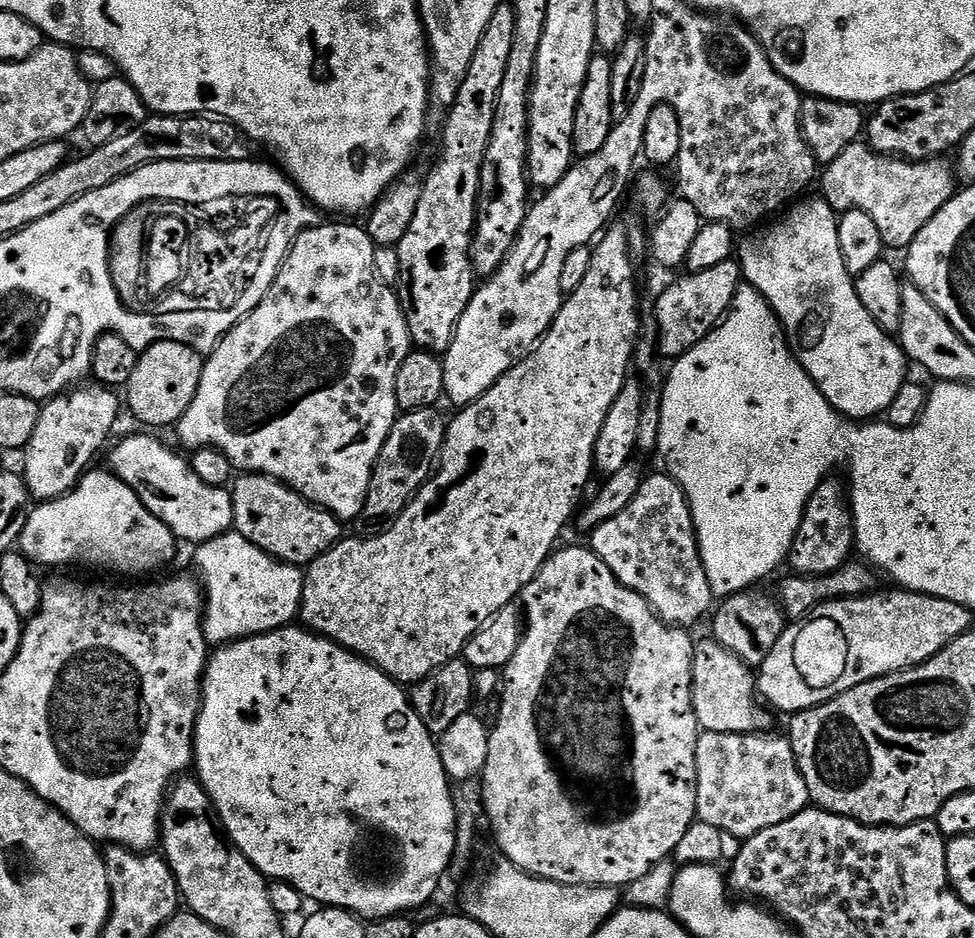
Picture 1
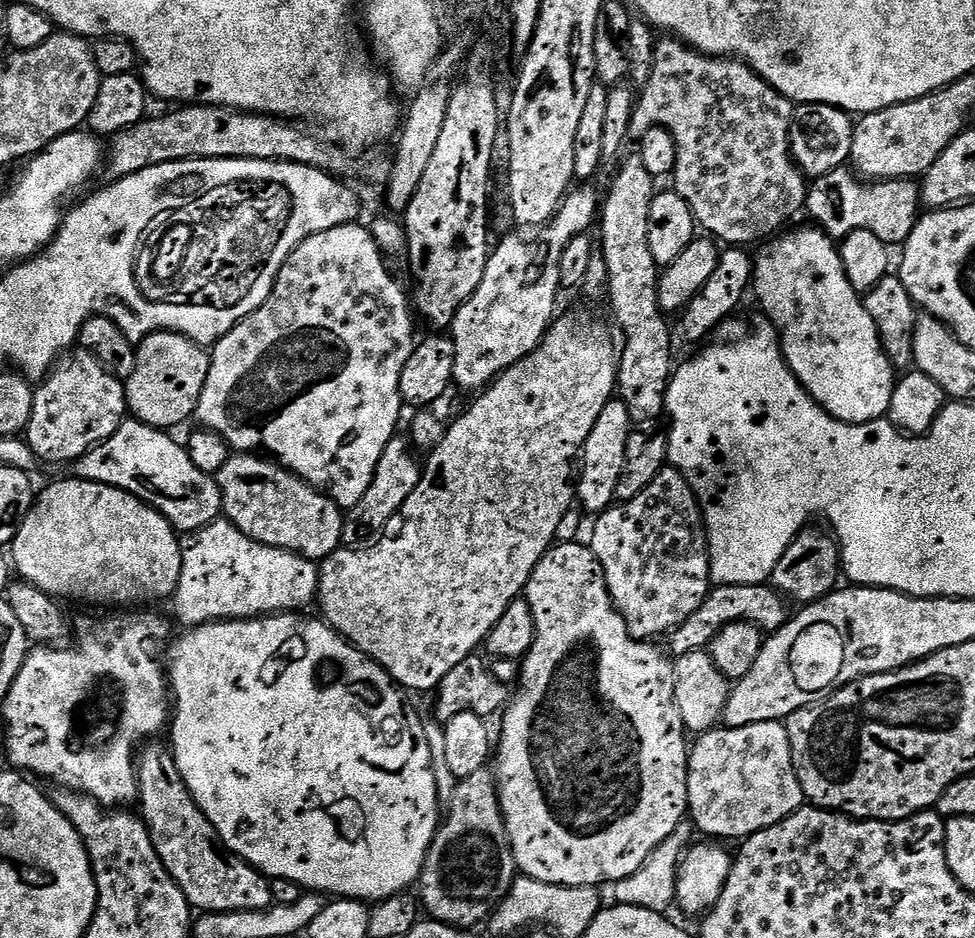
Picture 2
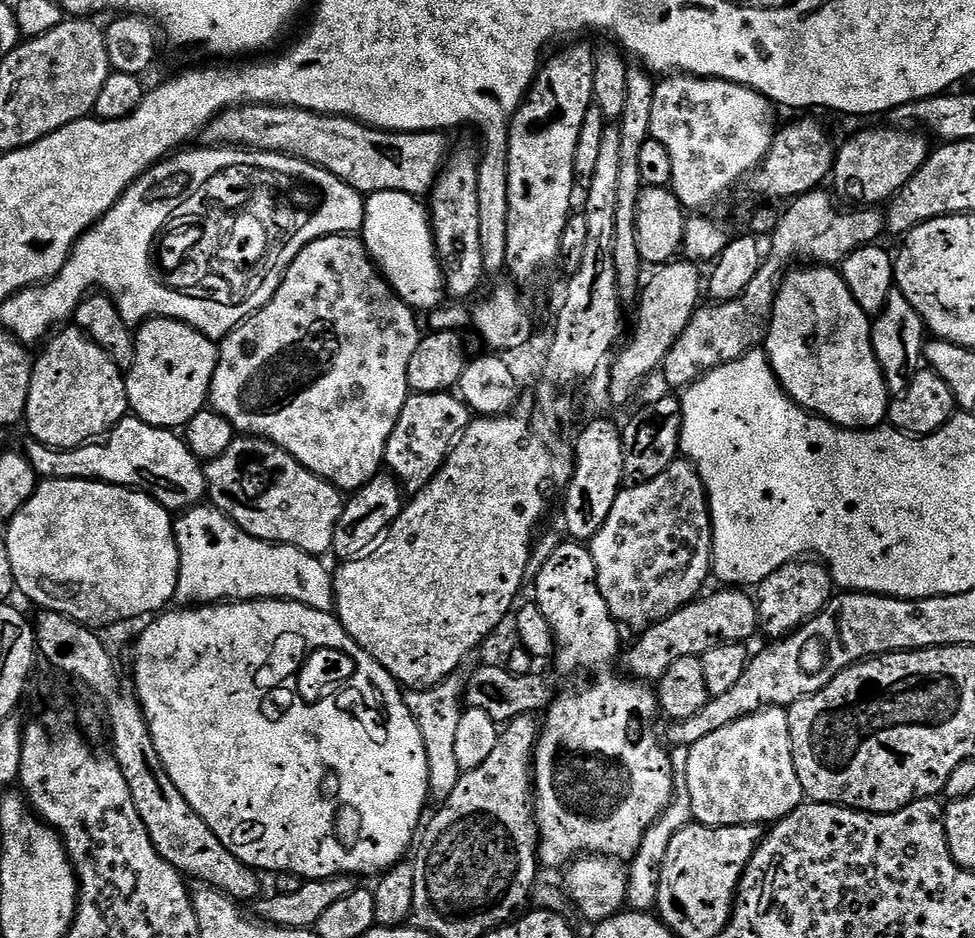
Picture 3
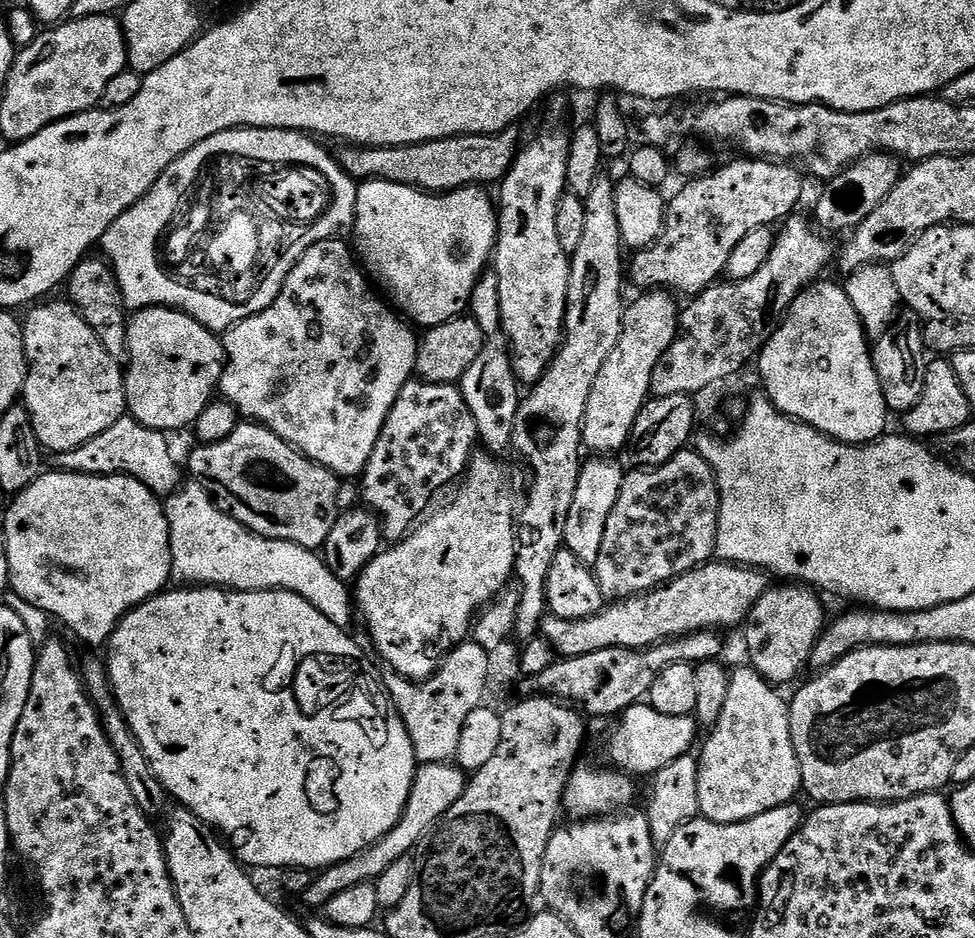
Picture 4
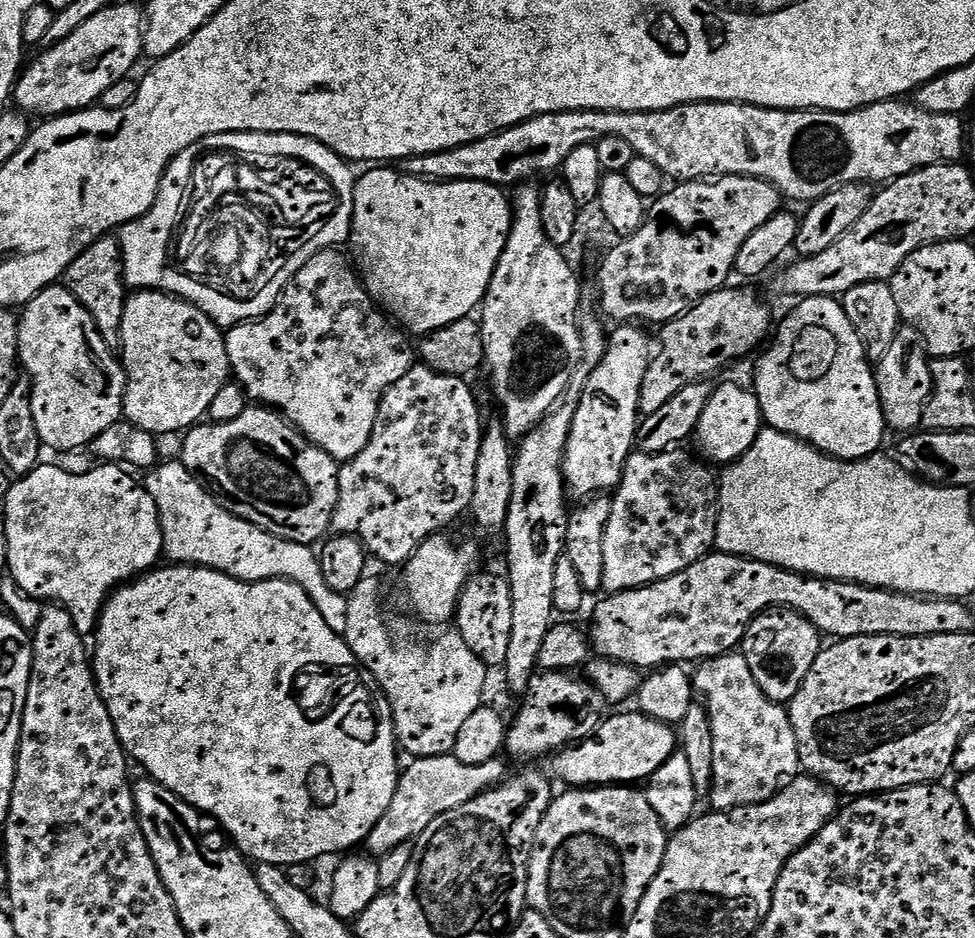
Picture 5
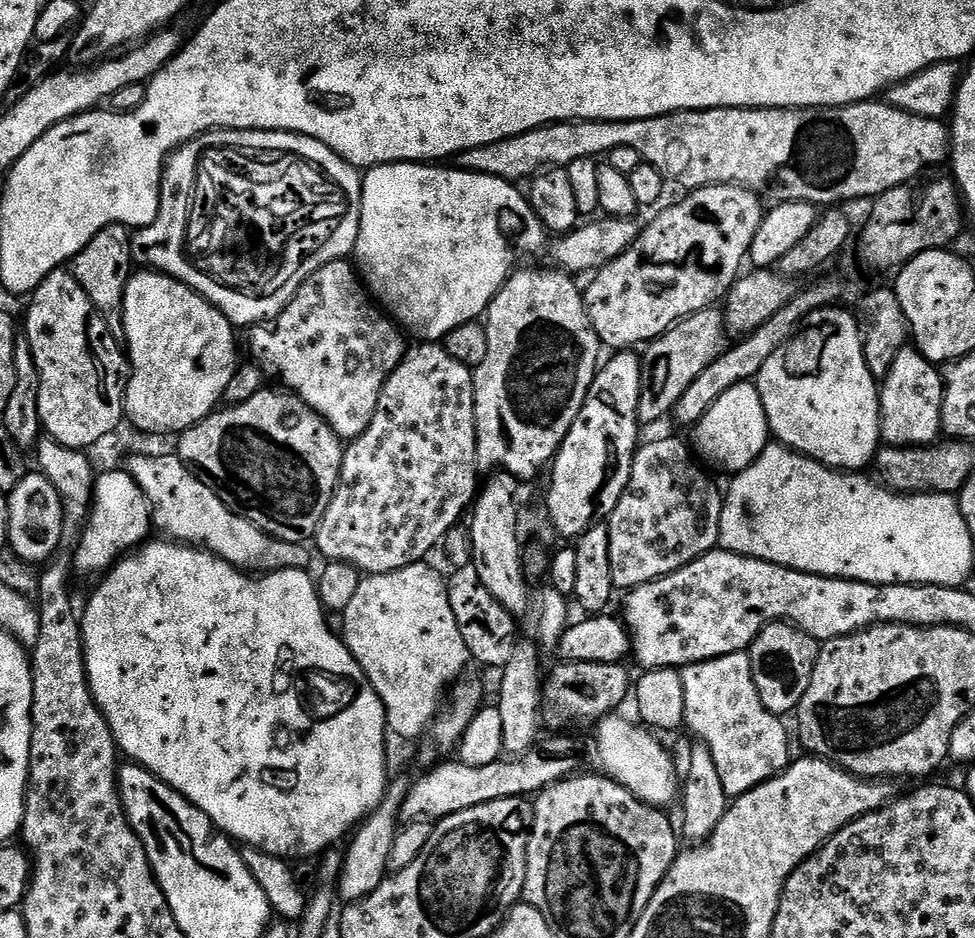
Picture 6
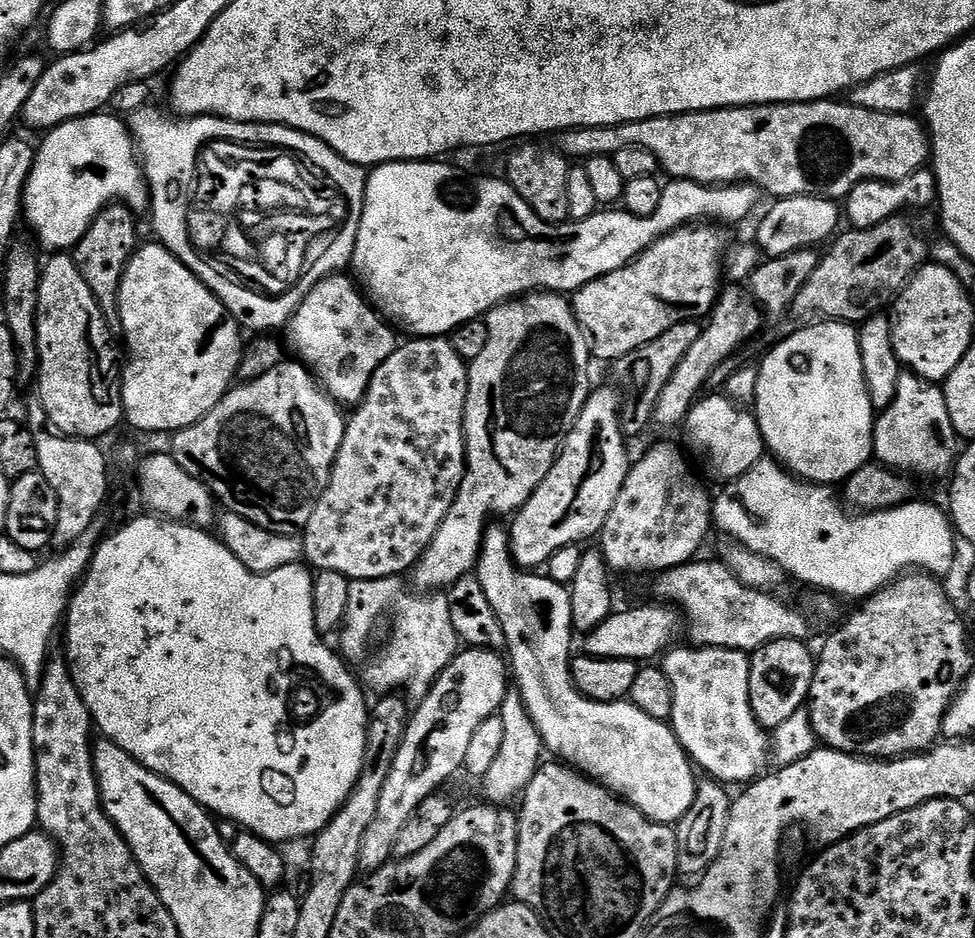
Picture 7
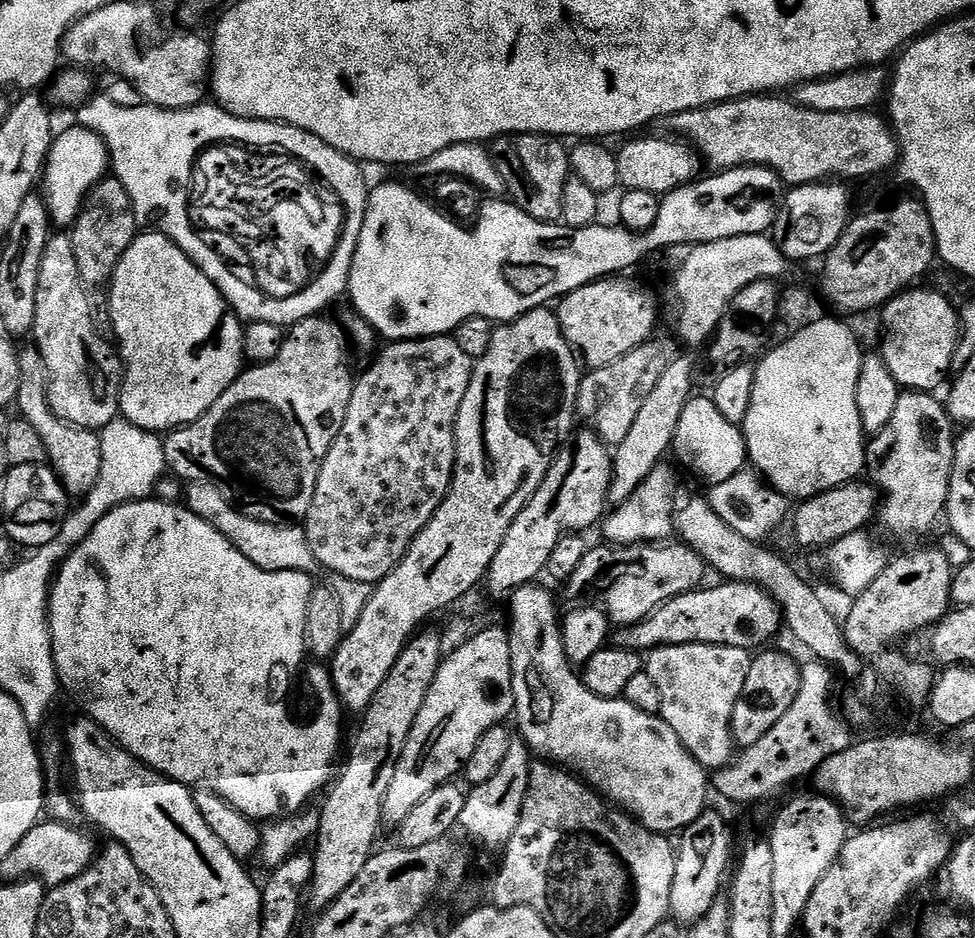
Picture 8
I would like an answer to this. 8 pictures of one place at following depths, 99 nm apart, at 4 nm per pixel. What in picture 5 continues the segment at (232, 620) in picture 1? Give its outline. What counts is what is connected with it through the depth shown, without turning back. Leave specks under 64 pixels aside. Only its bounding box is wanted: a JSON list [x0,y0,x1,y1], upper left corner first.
[147,460,348,634]

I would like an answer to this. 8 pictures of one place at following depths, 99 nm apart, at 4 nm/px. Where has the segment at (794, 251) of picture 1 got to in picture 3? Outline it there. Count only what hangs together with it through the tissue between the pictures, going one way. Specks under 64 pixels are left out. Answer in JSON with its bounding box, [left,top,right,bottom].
[766,266,890,428]

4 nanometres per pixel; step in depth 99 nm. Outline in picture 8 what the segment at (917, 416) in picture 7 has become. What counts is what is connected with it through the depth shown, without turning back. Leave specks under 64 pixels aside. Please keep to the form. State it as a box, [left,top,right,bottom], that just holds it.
[866,391,957,536]

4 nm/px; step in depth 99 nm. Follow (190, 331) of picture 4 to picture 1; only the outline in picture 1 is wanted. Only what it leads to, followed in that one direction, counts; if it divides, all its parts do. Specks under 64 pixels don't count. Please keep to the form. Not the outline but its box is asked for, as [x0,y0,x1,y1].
[126,342,205,428]

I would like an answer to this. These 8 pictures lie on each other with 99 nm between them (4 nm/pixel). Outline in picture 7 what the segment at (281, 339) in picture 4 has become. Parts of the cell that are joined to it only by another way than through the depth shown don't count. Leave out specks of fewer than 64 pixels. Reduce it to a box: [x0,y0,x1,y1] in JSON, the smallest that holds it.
[286,274,398,406]

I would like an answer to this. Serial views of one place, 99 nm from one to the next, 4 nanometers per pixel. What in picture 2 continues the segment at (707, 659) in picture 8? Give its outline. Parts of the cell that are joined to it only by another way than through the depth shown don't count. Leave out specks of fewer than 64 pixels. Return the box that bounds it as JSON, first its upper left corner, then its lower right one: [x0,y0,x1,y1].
[688,721,805,842]

